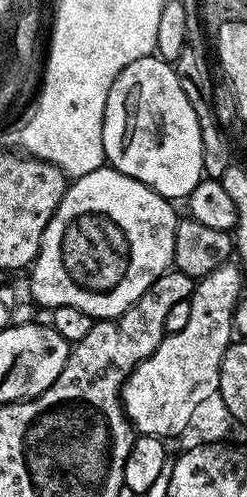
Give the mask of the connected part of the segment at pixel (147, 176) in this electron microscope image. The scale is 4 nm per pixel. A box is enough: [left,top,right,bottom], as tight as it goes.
[102,54,204,202]

